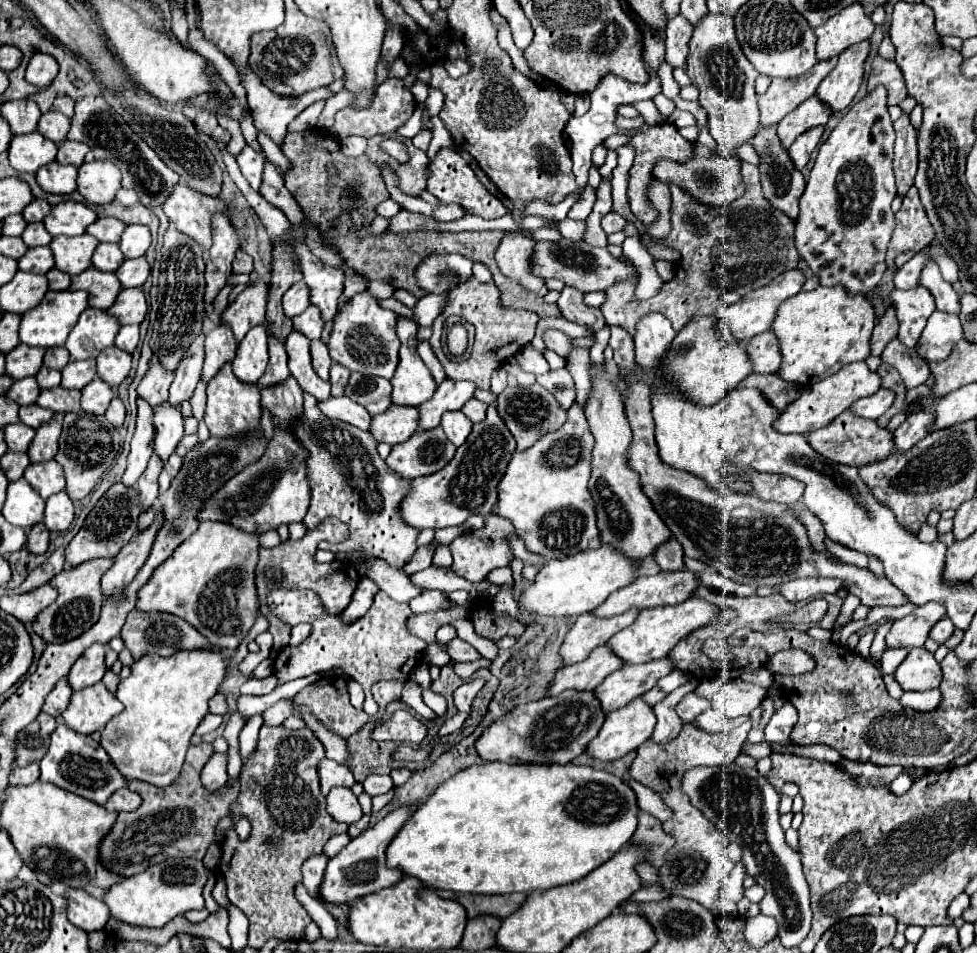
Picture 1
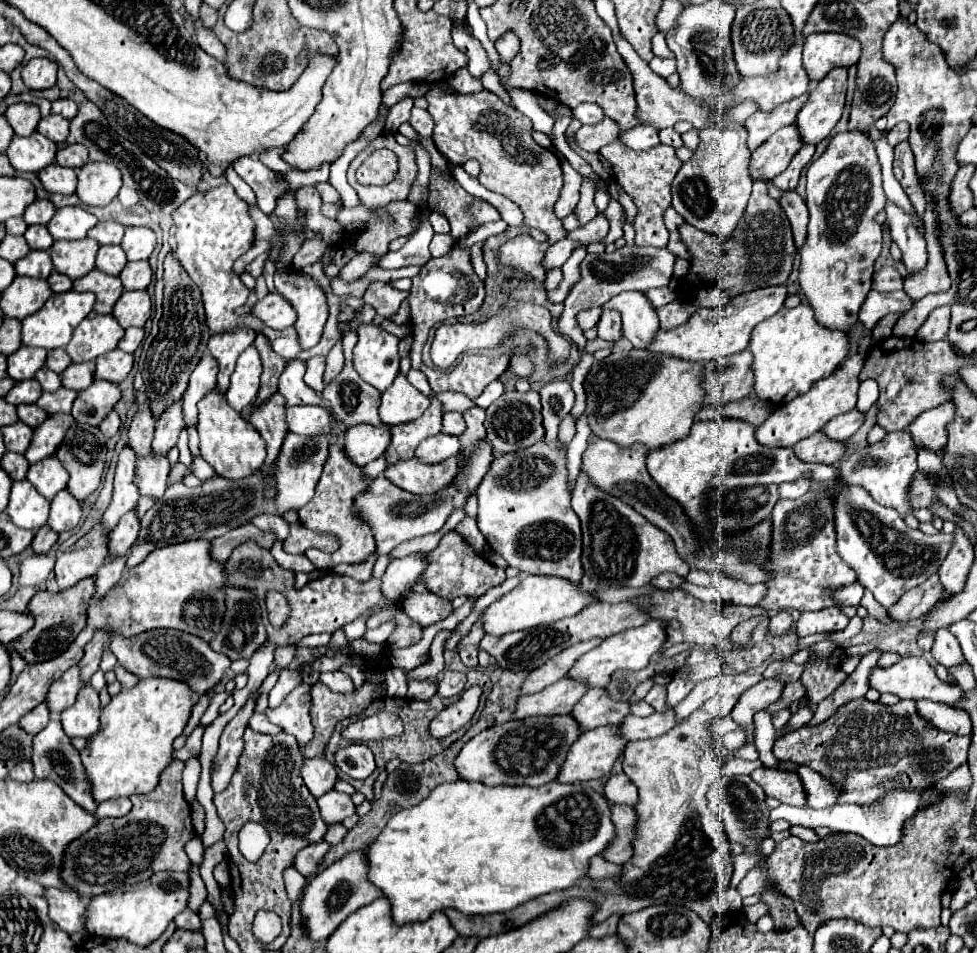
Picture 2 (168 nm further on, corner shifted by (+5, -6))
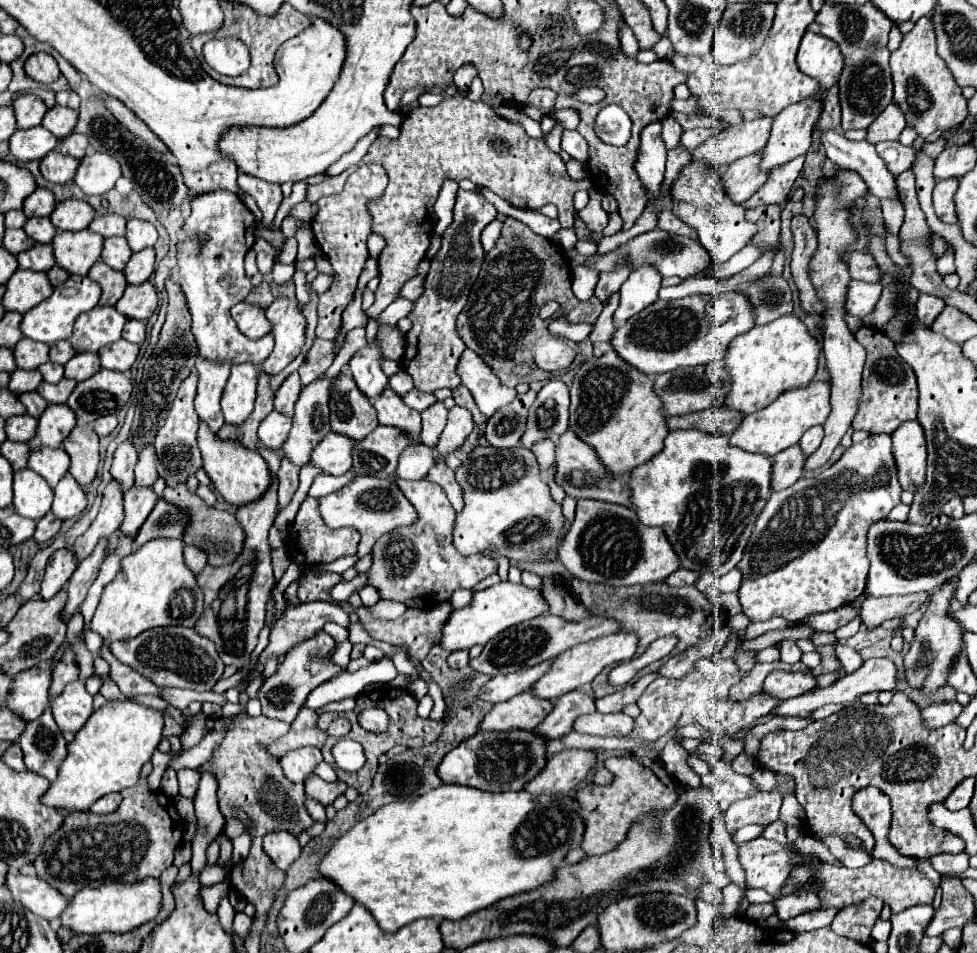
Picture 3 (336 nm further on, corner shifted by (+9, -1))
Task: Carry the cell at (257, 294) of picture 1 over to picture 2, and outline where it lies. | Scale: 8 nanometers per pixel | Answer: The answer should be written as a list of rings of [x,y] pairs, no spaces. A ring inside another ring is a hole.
[[[235,327],[233,331],[225,333],[215,333],[209,339],[209,353],[217,359],[219,363],[219,375],[217,375],[217,387],[221,391],[227,391],[229,387],[229,377],[235,369],[235,361],[245,351],[251,343],[255,341],[255,331],[251,327]]]

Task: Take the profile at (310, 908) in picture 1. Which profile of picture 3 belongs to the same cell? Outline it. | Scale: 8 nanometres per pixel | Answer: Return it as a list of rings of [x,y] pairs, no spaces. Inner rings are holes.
[[[271,832],[263,840],[263,850],[281,870],[287,870],[289,862],[295,862],[297,854],[301,852],[301,846],[299,840],[289,832]]]

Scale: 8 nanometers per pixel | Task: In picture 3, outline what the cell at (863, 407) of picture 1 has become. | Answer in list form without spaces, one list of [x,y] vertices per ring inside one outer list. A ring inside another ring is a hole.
[[[813,426],[813,430],[807,430],[801,440],[799,440],[799,448],[803,452],[805,458],[809,458],[821,444],[821,438],[823,438],[823,426]]]

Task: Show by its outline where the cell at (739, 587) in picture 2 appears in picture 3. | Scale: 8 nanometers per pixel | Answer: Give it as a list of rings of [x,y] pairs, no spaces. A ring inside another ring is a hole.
[[[733,568],[731,572],[727,572],[719,578],[719,590],[721,592],[737,592],[739,586],[741,586],[741,572],[737,568]]]

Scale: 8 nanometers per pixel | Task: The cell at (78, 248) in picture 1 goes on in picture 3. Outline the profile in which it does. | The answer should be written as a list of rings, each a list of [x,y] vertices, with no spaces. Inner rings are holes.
[[[91,230],[57,232],[51,246],[61,268],[65,268],[69,274],[87,276],[91,266],[101,258],[103,236]]]

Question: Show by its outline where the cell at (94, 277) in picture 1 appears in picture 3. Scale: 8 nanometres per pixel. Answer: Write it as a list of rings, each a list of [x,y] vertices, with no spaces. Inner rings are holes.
[[[97,262],[91,272],[89,278],[93,278],[101,288],[103,288],[103,296],[101,296],[101,306],[115,306],[117,300],[123,296],[125,288],[127,288],[127,280],[125,274],[121,270],[113,270],[111,266],[107,266],[105,262]]]

